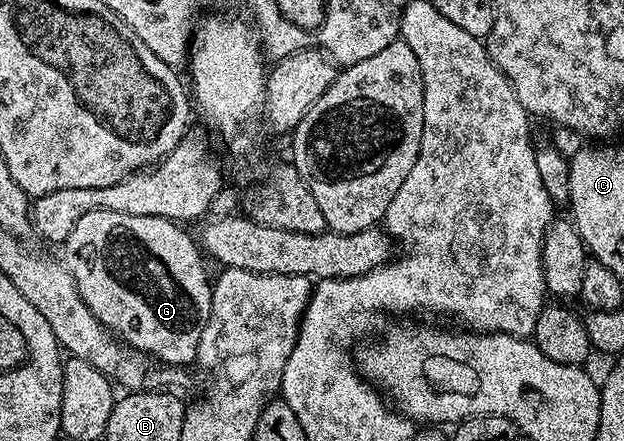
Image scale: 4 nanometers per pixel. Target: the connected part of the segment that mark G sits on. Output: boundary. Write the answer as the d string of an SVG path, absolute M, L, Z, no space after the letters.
M99 210L82 216L82 220L78 220L78 224L74 224L74 232L70 232L70 236L62 243L62 250L64 250L62 261L68 267L70 276L74 276L74 284L78 288L82 300L86 300L92 315L102 325L108 327L125 346L133 350L140 350L141 353L155 358L157 362L165 366L177 368L188 368L188 365L191 367L195 363L198 340L202 340L202 328L206 328L206 320L210 320L210 304L212 303L212 282L210 281L210 274L208 278L207 272L204 271L205 259L202 257L202 251L197 239L193 235L191 238L184 230L187 229L183 225L171 222L168 218L126 216L122 212Z

